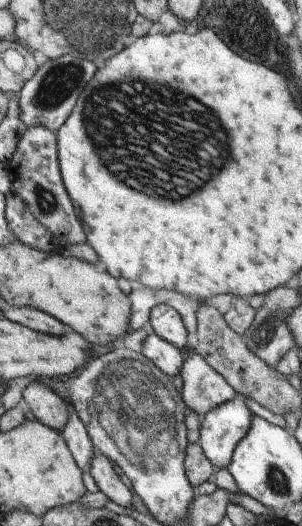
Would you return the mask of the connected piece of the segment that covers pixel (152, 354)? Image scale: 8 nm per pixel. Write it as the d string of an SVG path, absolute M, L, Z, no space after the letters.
M151 332L146 338L143 338L140 353L165 376L172 378L180 374L183 360L179 349L165 340L161 340L155 333Z

